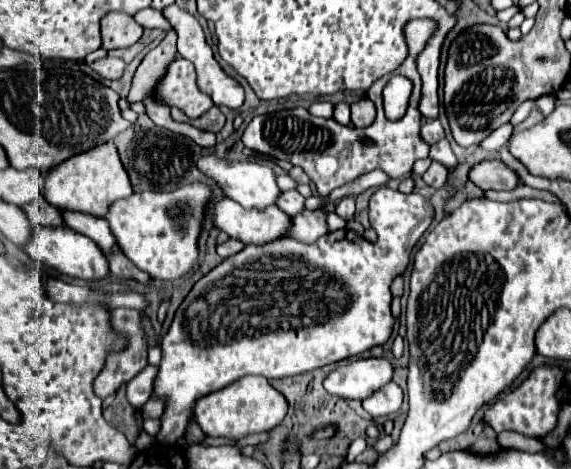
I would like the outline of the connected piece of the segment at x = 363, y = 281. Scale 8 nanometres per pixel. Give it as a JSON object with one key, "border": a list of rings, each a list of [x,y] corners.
{"border":[[[378,188],[372,194],[369,200],[369,220],[371,227],[377,233],[376,242],[368,242],[364,236],[352,234],[352,230],[336,230],[336,232],[328,232],[326,236],[320,236],[314,244],[302,244],[294,238],[282,238],[282,240],[272,240],[270,244],[248,244],[244,246],[244,250],[240,250],[238,254],[222,260],[214,270],[210,270],[206,276],[202,276],[194,288],[190,290],[190,294],[184,298],[184,302],[180,304],[180,308],[176,310],[174,322],[168,330],[168,334],[162,340],[162,362],[160,362],[160,372],[156,376],[154,382],[154,396],[162,396],[166,398],[166,410],[162,414],[162,430],[158,432],[158,442],[160,444],[176,444],[178,438],[184,436],[186,424],[192,418],[192,408],[194,402],[214,390],[220,390],[232,382],[236,382],[242,376],[254,374],[254,376],[264,376],[268,380],[272,378],[288,378],[288,376],[296,376],[296,374],[304,374],[316,368],[322,368],[326,364],[334,364],[340,362],[344,358],[356,356],[364,350],[370,350],[374,346],[382,346],[388,342],[392,328],[394,328],[394,318],[390,312],[390,302],[392,302],[392,294],[390,294],[390,284],[396,276],[404,274],[404,270],[408,268],[410,262],[410,252],[416,246],[416,242],[420,240],[420,236],[428,230],[428,226],[432,224],[434,218],[434,208],[430,204],[428,198],[424,198],[422,194],[402,194],[398,190],[390,190],[390,188]]]}

